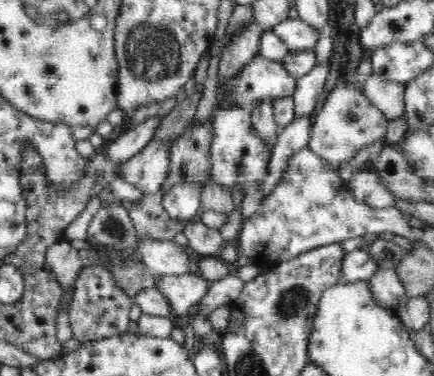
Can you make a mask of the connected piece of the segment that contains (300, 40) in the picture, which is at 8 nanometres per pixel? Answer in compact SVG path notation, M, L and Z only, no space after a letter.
M289 19L272 29L291 51L309 51L315 48L319 41L320 31L301 19Z

